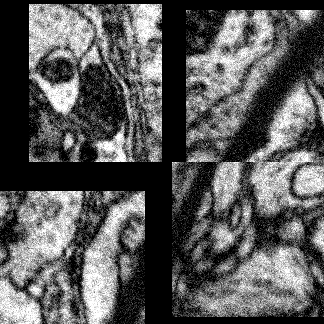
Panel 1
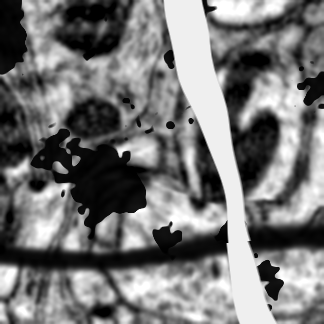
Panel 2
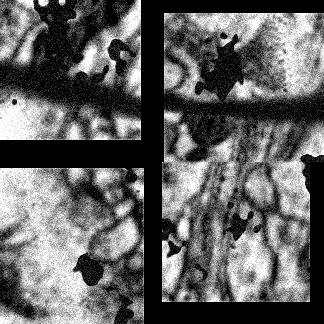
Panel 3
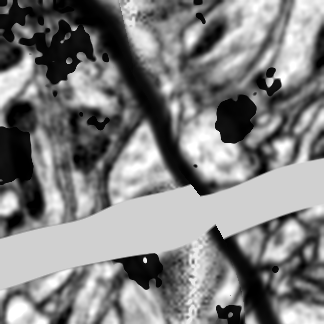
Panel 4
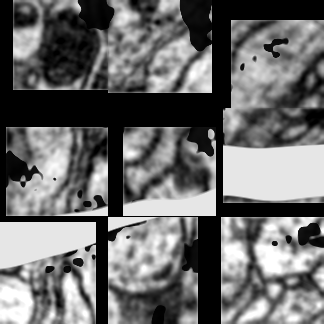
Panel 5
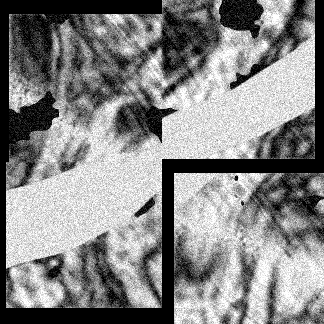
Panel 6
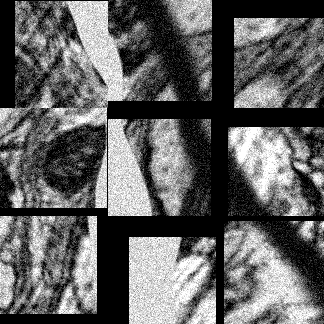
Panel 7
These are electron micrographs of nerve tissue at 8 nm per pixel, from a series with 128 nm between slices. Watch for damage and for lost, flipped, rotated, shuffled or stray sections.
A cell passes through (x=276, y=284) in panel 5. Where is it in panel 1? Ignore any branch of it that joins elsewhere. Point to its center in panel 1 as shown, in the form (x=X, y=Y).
(x=250, y=238)

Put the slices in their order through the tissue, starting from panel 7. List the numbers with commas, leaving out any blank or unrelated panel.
7, 4, 3, 2, 1, 5, 6

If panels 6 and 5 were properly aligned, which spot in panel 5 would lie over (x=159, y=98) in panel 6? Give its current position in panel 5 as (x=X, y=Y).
(x=168, y=78)

